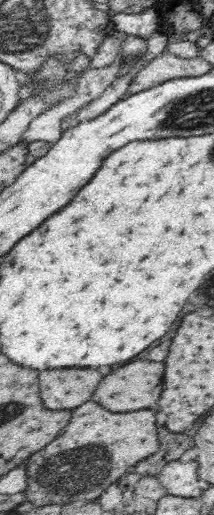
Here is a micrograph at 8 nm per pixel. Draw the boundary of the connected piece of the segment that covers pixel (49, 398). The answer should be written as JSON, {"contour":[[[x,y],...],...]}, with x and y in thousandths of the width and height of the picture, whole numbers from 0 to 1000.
{"contour":[[[276,715],[178,722],[187,773],[234,796],[346,796],[411,781],[477,738],[467,718]]]}

